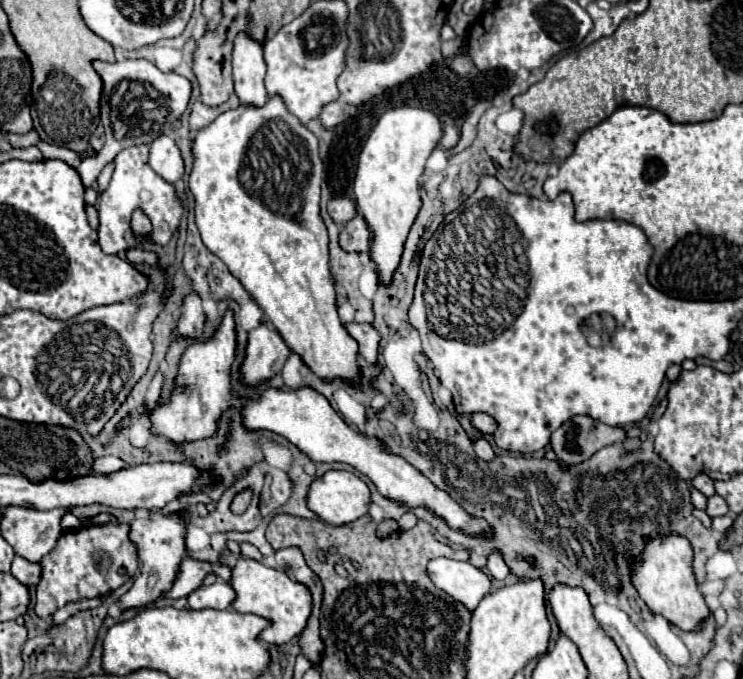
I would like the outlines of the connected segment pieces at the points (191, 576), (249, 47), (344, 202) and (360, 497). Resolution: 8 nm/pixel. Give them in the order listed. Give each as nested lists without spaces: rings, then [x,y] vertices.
[[[185,557],[181,561],[181,575],[175,581],[175,585],[165,593],[165,597],[169,597],[169,599],[187,597],[189,593],[193,593],[203,583],[203,579],[209,573],[215,573],[219,579],[223,579],[227,583],[231,581],[231,567],[229,565],[225,565],[225,563],[207,563],[207,561],[197,561],[197,559]]]
[[[247,31],[235,37],[233,45],[233,81],[235,93],[245,105],[265,105],[265,59],[263,45]]]
[[[347,197],[331,199],[331,201],[327,203],[327,211],[329,211],[331,219],[337,221],[337,225],[345,225],[345,223],[349,223],[349,221],[357,215],[355,203],[353,203],[351,199],[347,199]]]
[[[327,471],[323,477],[315,479],[309,495],[307,505],[329,525],[345,525],[351,521],[357,521],[359,517],[367,515],[371,505],[371,491],[367,483],[349,471]]]

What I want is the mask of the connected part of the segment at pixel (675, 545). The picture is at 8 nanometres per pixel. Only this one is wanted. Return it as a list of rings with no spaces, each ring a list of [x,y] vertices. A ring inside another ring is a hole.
[[[669,535],[665,539],[655,537],[649,541],[633,569],[633,585],[655,615],[665,617],[681,631],[701,631],[703,623],[709,619],[709,607],[693,573],[693,549],[685,537]]]

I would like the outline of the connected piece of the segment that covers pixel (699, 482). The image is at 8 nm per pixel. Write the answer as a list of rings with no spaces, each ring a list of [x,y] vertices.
[[[699,473],[699,475],[693,479],[693,487],[695,487],[697,491],[701,491],[705,497],[713,497],[713,495],[715,495],[713,479],[709,479],[705,473]]]

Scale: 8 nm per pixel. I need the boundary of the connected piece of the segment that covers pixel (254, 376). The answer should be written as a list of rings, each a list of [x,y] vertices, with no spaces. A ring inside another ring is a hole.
[[[261,323],[257,329],[249,331],[245,359],[239,367],[239,381],[257,387],[273,379],[281,371],[289,355],[291,351],[281,339],[281,335]]]

